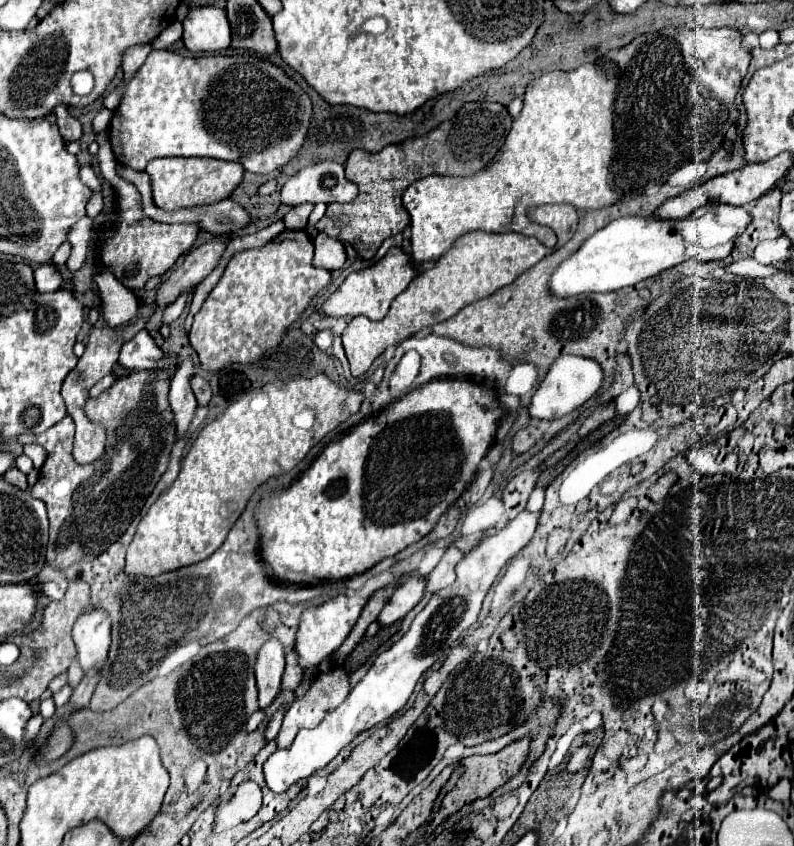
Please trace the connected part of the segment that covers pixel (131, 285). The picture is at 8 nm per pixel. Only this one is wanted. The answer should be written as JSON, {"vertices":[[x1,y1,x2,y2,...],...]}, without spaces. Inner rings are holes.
{"vertices":[[107,129,97,133,97,143,99,143,99,167,101,167,101,175,115,187,119,199,117,211,115,211,115,223,111,223,105,231,105,239,103,239,103,251,101,251,101,261,105,265,113,267,115,277,127,287,127,289,141,289,147,279,163,275,165,271,169,271,173,267,173,263,179,259,179,255,187,253,191,249,191,245,197,239,199,227,195,223,189,225,167,225,167,223,157,223,151,221,149,217,143,215,141,211,141,197,137,193,137,189,127,183,125,179,121,179,115,171,115,159,113,159,113,149,109,147,109,133]]}

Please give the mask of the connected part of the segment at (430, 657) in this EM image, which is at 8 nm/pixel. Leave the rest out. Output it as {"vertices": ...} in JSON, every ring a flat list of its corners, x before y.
{"vertices":[[523,511,513,521,509,521,501,531,487,537,477,549,469,551,463,557,463,561,457,565,457,581,431,597,425,609,417,613,407,635,375,659,369,673,353,687,349,697,335,711,331,711,319,723,319,727,301,729,289,749,275,751,265,761,263,767,265,783,273,793,283,793,299,779,309,777,315,771,323,769,359,733,369,731,371,727,389,719,391,715,395,715,405,707,419,677,445,655,445,651,459,639,463,631,467,631,477,621,487,591,491,589,499,571,509,563,509,559,513,559,531,541,537,521,539,513]]}

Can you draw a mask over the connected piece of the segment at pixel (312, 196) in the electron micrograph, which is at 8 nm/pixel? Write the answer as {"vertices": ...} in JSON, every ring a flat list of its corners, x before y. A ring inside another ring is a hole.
{"vertices":[[321,161,301,169,291,177,283,191,283,205,301,205,301,203,351,203,359,195,355,183,345,177,345,167,335,161]]}

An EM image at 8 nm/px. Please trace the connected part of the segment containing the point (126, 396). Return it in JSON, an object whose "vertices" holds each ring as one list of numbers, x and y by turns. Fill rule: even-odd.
{"vertices":[[139,371,117,379,99,397,87,399,85,413,89,421,103,425,107,431,107,449,97,463,75,463,71,455,75,425,69,415,45,433,17,439,21,443,37,443,47,451,31,495,41,499,49,511,47,563,53,569,67,569,77,561,93,561,113,545,127,531,165,473,175,443,175,421,167,401,169,381,165,371]]}

